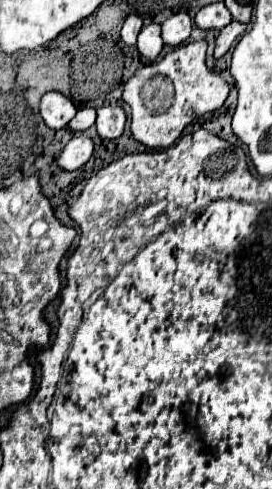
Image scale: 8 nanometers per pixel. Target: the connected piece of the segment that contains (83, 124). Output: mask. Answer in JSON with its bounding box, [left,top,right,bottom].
[68,108,96,132]

